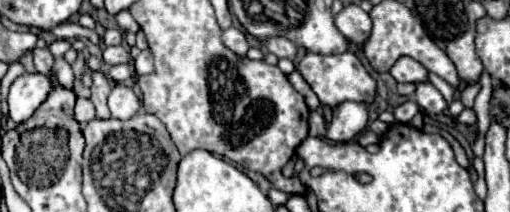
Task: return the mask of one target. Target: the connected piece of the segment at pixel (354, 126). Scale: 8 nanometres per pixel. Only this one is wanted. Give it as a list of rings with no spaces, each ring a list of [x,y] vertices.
[[[343,102],[333,110],[333,120],[325,136],[333,142],[351,142],[365,130],[367,118],[367,106],[361,106],[359,102]]]

